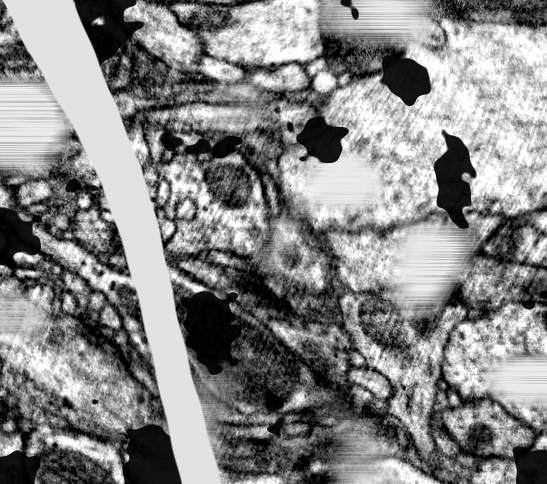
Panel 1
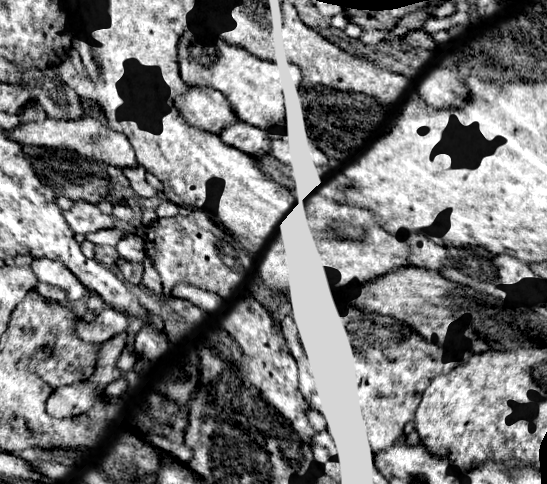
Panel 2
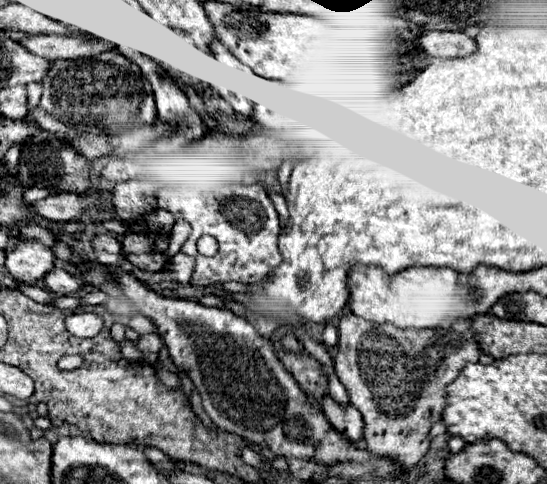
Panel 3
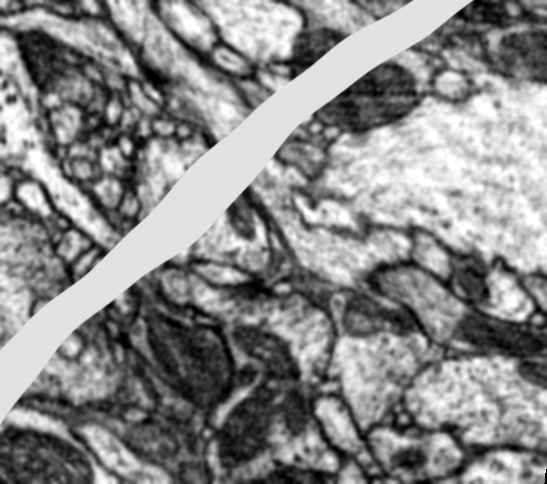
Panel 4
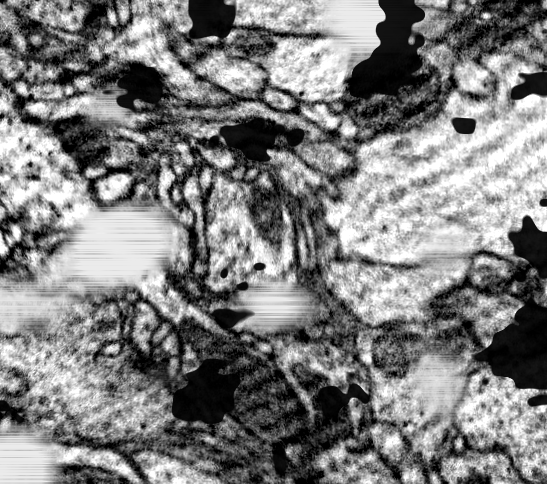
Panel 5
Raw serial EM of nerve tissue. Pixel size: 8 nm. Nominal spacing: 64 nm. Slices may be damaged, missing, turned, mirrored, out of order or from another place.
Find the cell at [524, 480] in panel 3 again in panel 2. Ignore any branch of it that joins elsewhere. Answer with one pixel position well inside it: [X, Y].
[423, 480]

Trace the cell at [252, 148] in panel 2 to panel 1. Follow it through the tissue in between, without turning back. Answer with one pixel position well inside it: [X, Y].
[218, 71]

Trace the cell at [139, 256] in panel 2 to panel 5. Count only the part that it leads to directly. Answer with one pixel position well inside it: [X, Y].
[185, 216]

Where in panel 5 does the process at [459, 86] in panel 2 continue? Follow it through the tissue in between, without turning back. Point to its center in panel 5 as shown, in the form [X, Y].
[468, 75]

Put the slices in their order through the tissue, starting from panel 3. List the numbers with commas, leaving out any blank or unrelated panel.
3, 1, 5, 4, 2

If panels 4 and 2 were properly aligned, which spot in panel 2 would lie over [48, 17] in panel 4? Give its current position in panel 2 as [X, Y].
[46, 128]

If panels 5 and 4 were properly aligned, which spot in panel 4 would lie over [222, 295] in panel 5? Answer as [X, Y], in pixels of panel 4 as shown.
[180, 268]

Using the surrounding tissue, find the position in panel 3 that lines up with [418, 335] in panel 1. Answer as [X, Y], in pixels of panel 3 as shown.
[419, 375]

